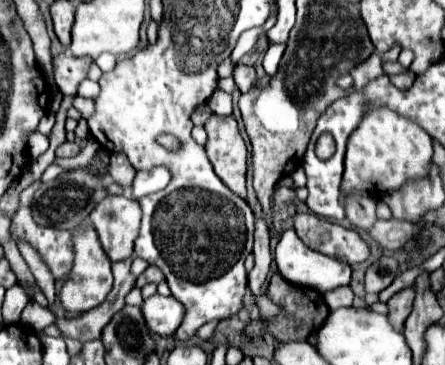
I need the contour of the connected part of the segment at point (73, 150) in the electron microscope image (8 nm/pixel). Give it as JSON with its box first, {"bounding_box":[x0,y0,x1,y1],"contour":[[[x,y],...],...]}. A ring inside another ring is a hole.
{"bounding_box":[56,142,80,158],"contour":[[[64,142],[64,144],[60,144],[58,148],[56,148],[56,156],[58,158],[68,158],[68,156],[76,156],[80,152],[80,146],[76,144],[76,142]]]}

